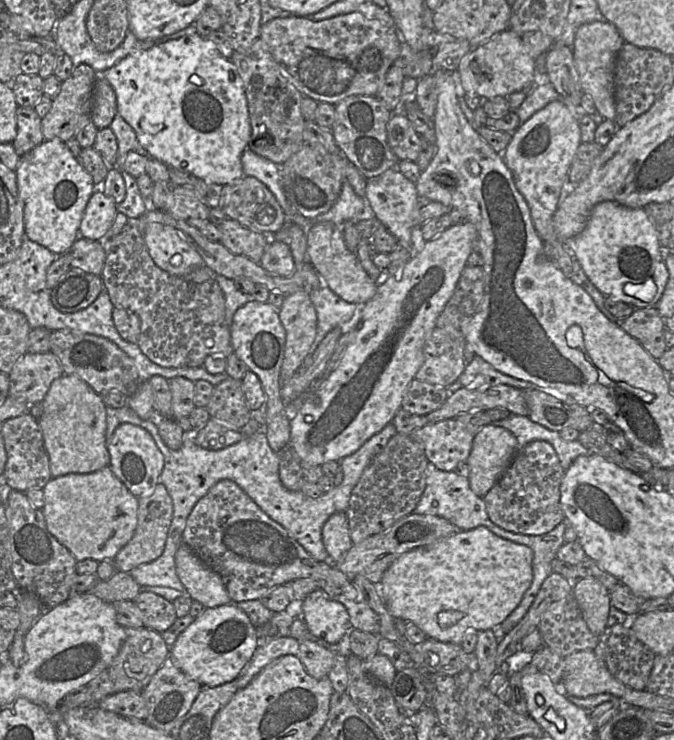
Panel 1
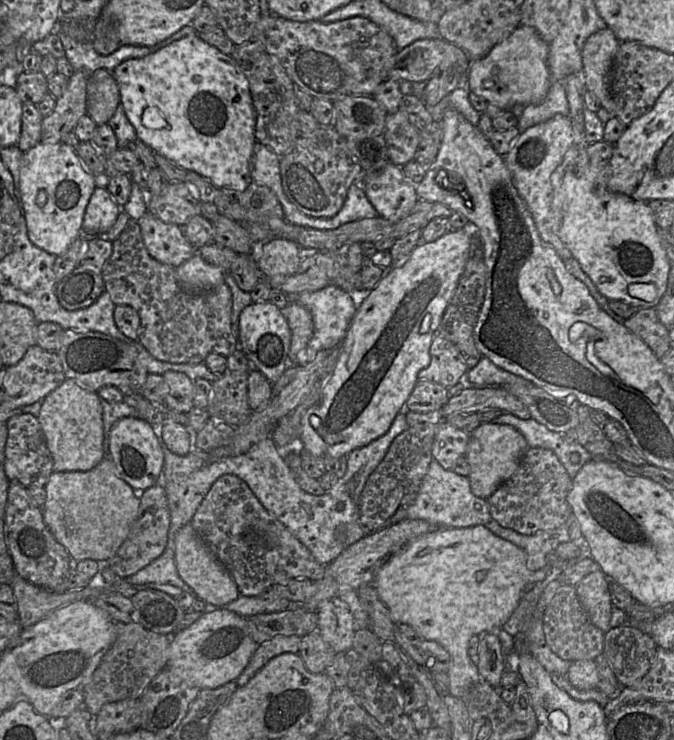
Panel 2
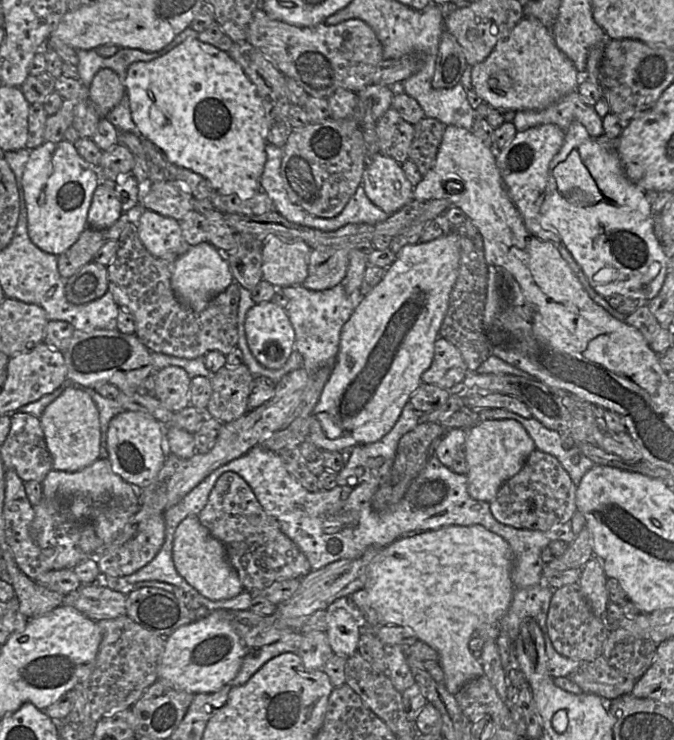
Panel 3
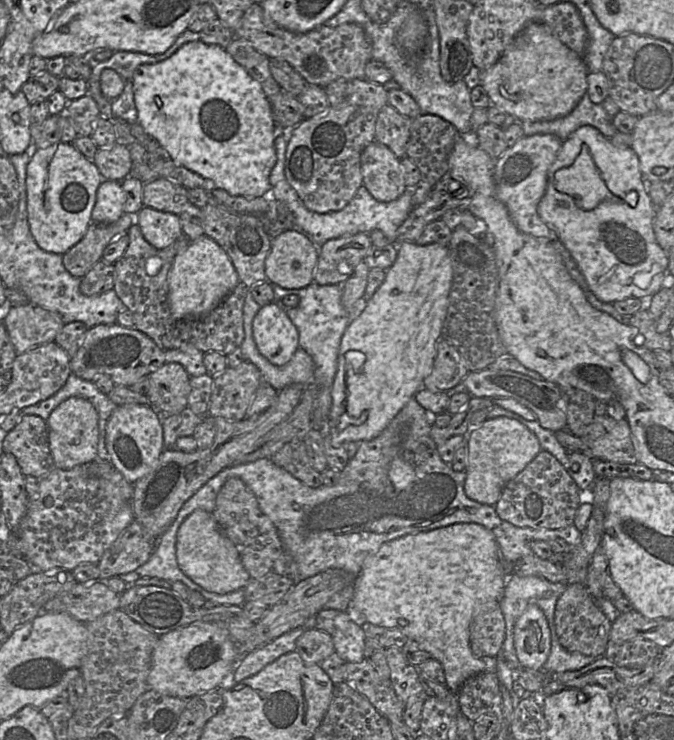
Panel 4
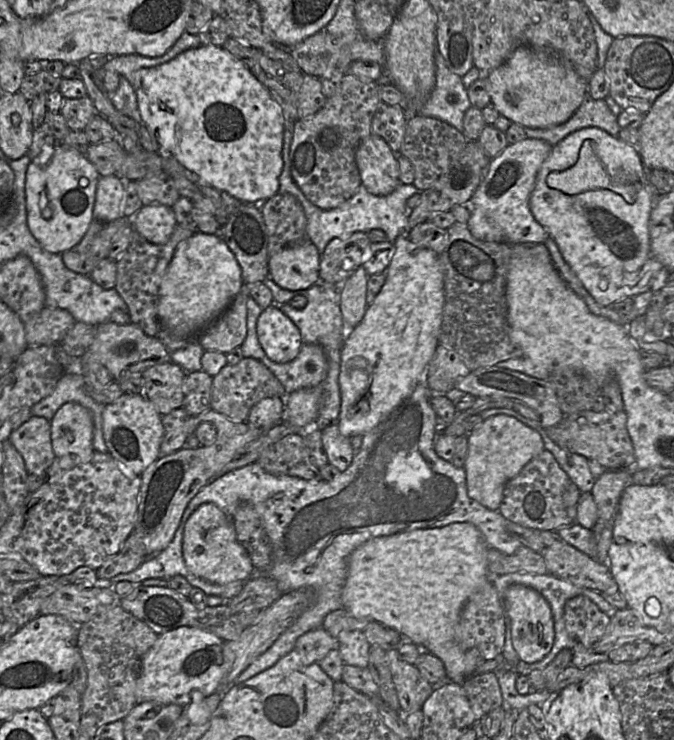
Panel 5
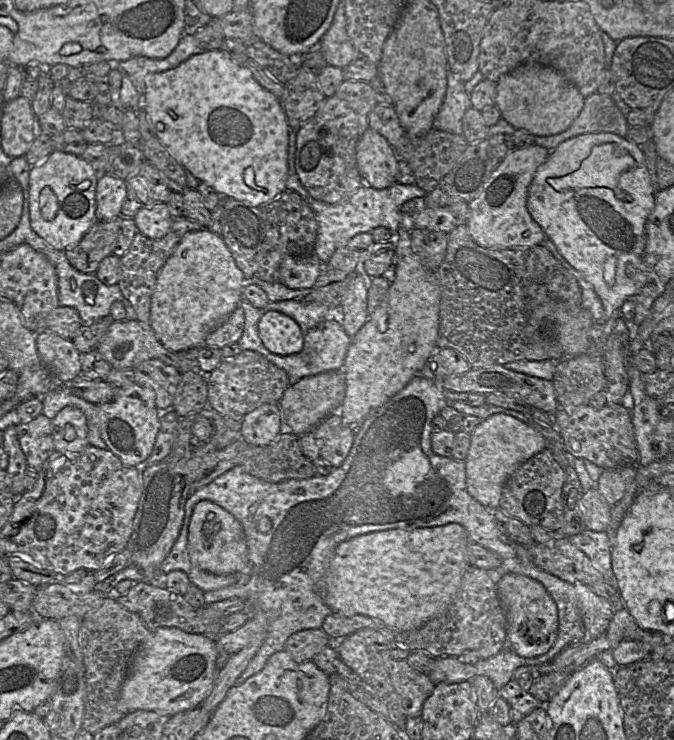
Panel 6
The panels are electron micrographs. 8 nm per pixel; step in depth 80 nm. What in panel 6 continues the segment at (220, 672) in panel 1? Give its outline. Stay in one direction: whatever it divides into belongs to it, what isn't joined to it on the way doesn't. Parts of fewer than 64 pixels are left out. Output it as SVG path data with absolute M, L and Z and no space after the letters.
M158 627L135 652L127 677L122 685L117 709L124 714L135 710L151 710L168 717L194 709L211 694L215 684L217 648L216 638L189 633L177 627Z

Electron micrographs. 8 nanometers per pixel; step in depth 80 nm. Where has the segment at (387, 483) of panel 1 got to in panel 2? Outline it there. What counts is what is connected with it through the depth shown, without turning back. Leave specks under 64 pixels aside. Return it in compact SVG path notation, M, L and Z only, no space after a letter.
M438 424L409 427L391 443L384 459L369 476L359 498L360 523L365 534L377 532L406 518L406 510L415 500L421 482L433 459L432 445Z

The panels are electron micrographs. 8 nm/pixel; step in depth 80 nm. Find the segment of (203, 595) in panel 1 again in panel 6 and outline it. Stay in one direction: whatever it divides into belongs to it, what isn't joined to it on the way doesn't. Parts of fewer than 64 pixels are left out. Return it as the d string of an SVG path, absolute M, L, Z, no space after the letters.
M210 500L198 502L193 509L188 526L188 552L194 565L217 575L241 572L248 563L248 549L241 524L231 513Z

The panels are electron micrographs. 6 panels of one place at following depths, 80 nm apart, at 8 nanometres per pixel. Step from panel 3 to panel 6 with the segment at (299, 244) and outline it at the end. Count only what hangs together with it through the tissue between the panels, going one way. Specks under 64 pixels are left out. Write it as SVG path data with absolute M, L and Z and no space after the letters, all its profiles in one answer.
M317 255L286 256L280 263L280 282L290 289L310 289L323 272Z

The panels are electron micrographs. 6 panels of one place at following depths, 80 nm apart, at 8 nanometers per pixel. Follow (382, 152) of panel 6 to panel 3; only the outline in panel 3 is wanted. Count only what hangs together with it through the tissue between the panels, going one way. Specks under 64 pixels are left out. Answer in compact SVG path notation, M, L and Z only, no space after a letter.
M380 152L369 156L362 186L371 202L389 215L414 199L414 187L406 178L401 164Z

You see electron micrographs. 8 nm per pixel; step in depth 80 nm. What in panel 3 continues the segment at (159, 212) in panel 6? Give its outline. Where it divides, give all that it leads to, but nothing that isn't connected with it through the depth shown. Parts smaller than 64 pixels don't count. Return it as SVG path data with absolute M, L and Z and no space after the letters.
M143 209L137 219L138 234L148 252L175 262L191 247L182 234L179 221Z

